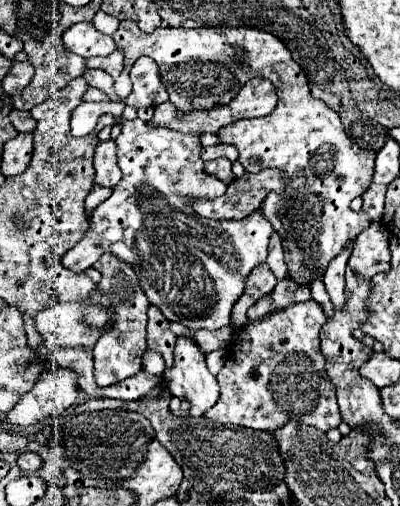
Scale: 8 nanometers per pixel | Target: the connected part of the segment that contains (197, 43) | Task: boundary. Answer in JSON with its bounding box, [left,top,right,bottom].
[112,20,376,286]

